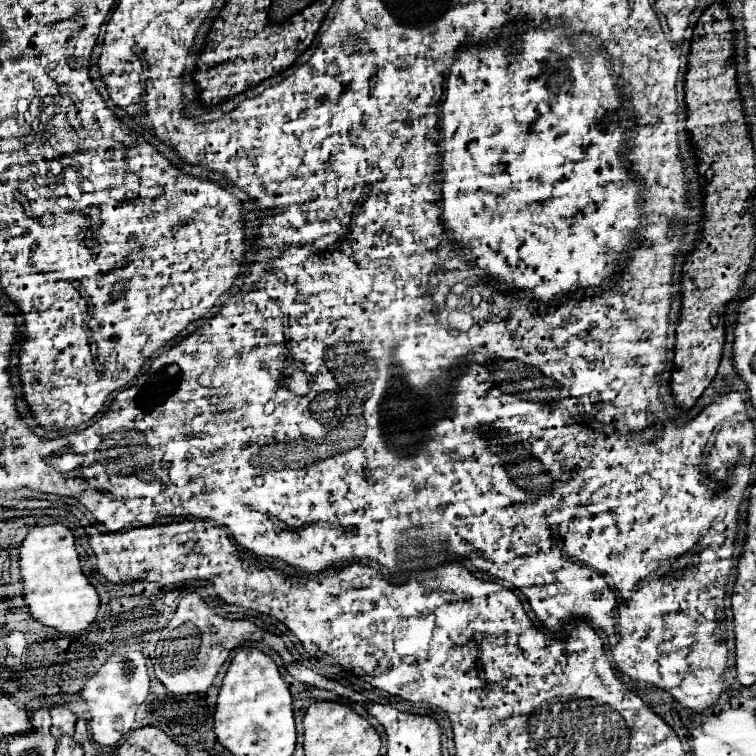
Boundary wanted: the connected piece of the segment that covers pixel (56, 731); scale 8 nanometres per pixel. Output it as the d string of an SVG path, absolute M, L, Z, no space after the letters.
M66 704L52 706L50 714L52 714L52 736L54 738L60 738L62 734L70 734L70 736L74 734L74 724L78 716Z

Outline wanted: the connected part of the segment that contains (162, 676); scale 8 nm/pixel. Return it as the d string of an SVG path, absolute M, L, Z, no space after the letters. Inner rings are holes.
M188 590L174 612L174 618L162 628L162 636L154 650L154 672L172 694L206 692L230 652L246 640L264 640L266 646L278 654L286 654L288 650L276 634L258 628L250 620L226 620L218 616L196 590Z

